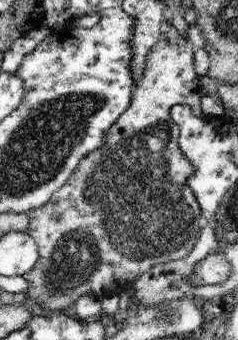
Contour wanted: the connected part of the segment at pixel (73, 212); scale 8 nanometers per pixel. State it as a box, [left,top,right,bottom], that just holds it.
[23,19,206,315]

